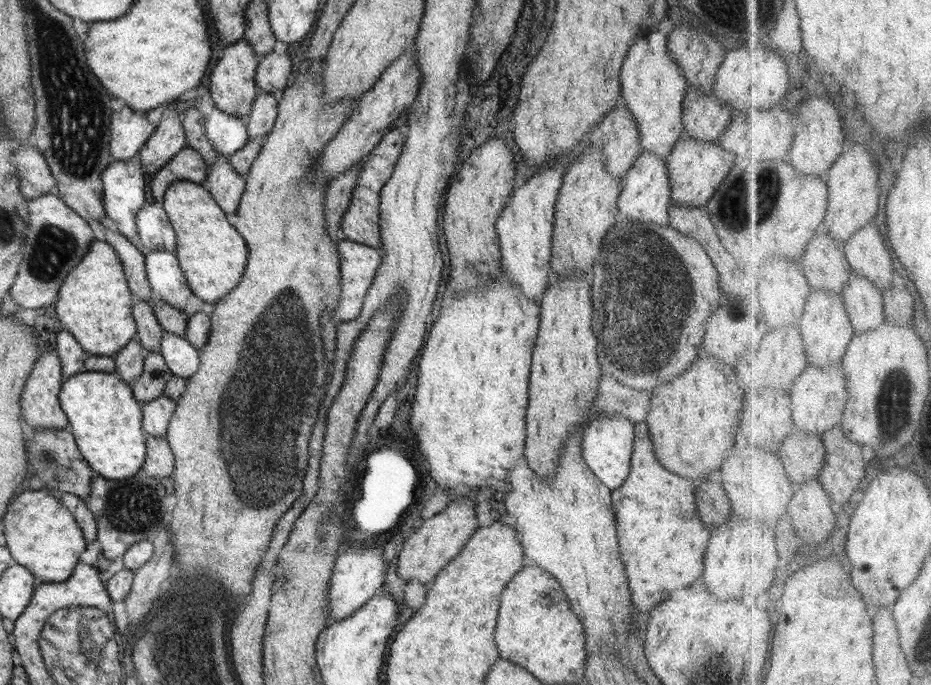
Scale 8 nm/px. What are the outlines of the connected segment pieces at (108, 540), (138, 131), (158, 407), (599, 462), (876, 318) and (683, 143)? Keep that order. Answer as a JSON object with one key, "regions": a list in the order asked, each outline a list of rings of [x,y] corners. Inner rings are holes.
{"regions":[[[[138,475],[132,476],[124,480],[108,480],[102,476],[92,482],[90,494],[86,499],[80,498],[66,491],[55,493],[60,502],[73,515],[73,518],[78,523],[80,530],[83,532],[86,542],[92,543],[98,540],[102,544],[101,553],[111,561],[115,558],[120,558],[133,544],[138,541],[153,540],[158,536],[158,530],[162,528],[160,524],[166,520],[167,515],[173,513],[176,505],[176,497],[173,494],[168,494],[166,488],[160,483],[160,479],[148,477],[139,478]]],[[[122,108],[112,114],[110,152],[116,160],[136,158],[140,148],[155,131],[156,124],[147,119],[145,112]]],[[[164,394],[150,402],[142,403],[142,426],[146,436],[165,437],[174,410],[176,401]]],[[[604,415],[594,419],[581,433],[582,459],[593,475],[612,491],[622,487],[630,472],[635,424],[624,415]]],[[[854,272],[843,295],[857,334],[876,330],[887,321],[885,293],[867,276]]],[[[684,135],[665,158],[670,179],[671,202],[683,206],[704,206],[711,200],[726,175],[734,170],[733,164],[736,160],[736,153],[724,149],[720,140],[701,142],[701,140]]]]}

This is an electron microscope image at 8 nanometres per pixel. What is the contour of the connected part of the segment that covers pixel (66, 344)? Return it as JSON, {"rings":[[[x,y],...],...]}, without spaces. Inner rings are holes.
{"rings":[[[58,332],[55,352],[61,360],[61,371],[65,378],[87,371],[85,360],[90,354],[82,350],[82,346],[74,340],[70,332]]]}

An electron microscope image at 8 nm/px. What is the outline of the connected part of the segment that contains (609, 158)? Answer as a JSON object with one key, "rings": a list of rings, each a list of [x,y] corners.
{"rings":[[[619,102],[591,131],[590,144],[601,148],[607,171],[623,178],[642,153],[637,124],[626,104]]]}

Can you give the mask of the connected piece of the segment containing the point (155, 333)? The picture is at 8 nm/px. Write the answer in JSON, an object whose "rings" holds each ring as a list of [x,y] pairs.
{"rings":[[[135,300],[133,317],[137,324],[136,340],[149,352],[160,352],[164,330],[157,321],[151,304],[145,300]]]}

